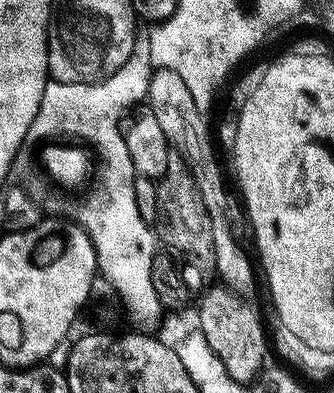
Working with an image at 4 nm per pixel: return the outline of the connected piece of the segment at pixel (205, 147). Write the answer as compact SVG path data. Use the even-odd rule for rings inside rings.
M157 69L150 79L150 86L146 97L149 109L158 120L163 136L167 138L169 147L179 153L190 170L199 194L208 192L208 200L212 200L212 208L207 208L210 214L211 233L214 234L214 244L220 244L220 248L232 248L234 244L228 244L228 240L234 236L228 220L228 198L224 186L224 178L220 166L212 152L212 138L208 136L206 124L196 104L197 97L188 88L188 84L178 74L168 69Z

